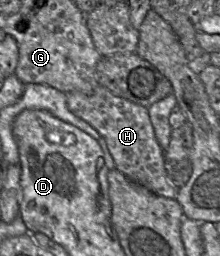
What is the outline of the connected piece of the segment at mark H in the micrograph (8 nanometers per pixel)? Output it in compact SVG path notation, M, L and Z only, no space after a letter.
M98 85L91 94L66 94L68 109L76 117L90 124L105 139L116 170L149 191L166 198L176 198L179 188L168 178L164 165L164 151L160 147L146 107L118 97Z

